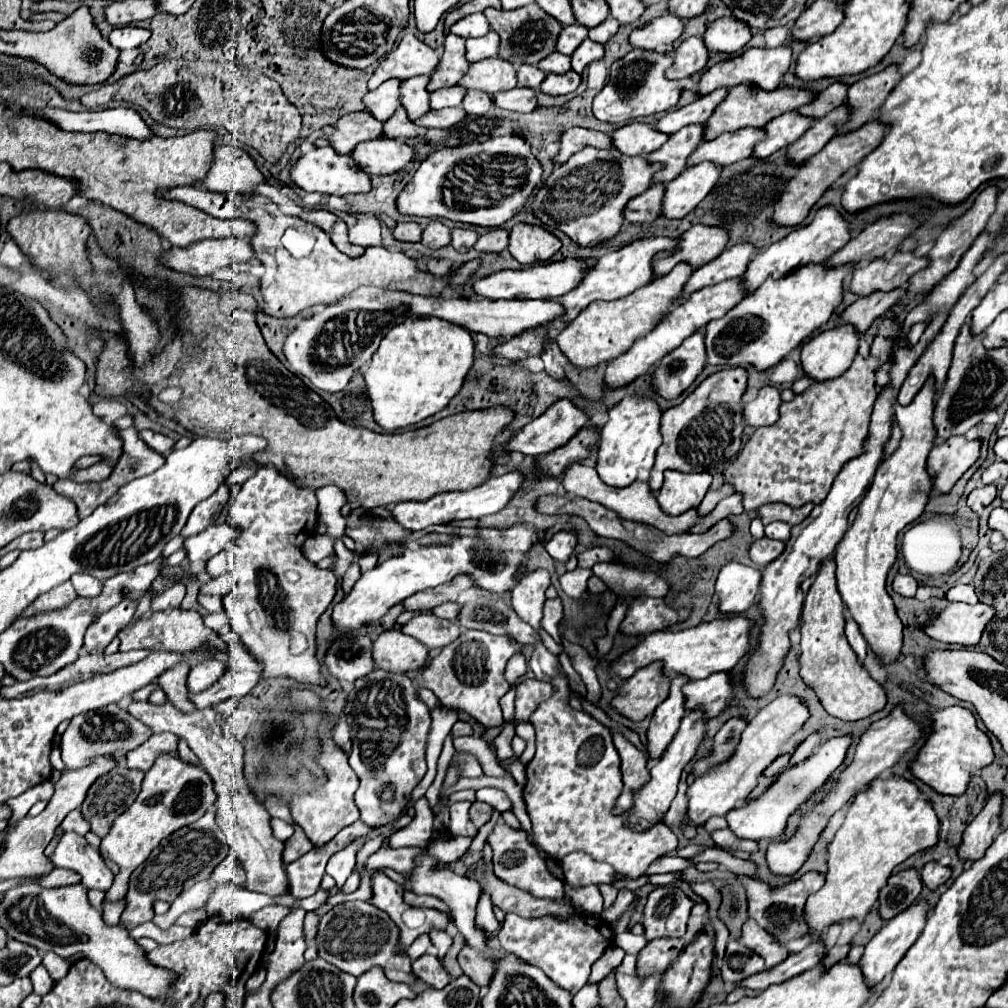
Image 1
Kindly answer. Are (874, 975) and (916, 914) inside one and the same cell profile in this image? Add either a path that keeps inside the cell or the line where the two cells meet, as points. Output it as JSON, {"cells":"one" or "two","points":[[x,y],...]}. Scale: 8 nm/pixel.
{"cells":"one","points":[[875,975],[903,937]]}

